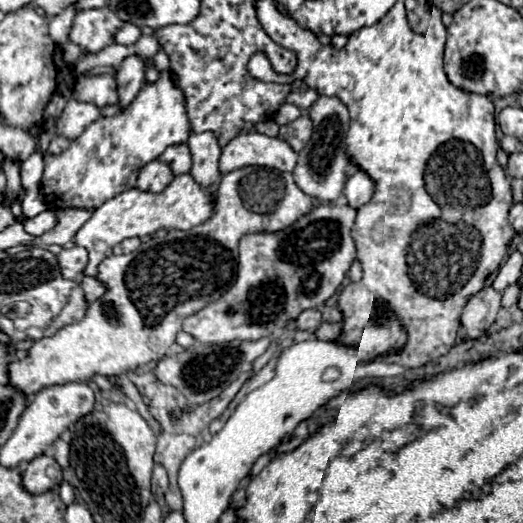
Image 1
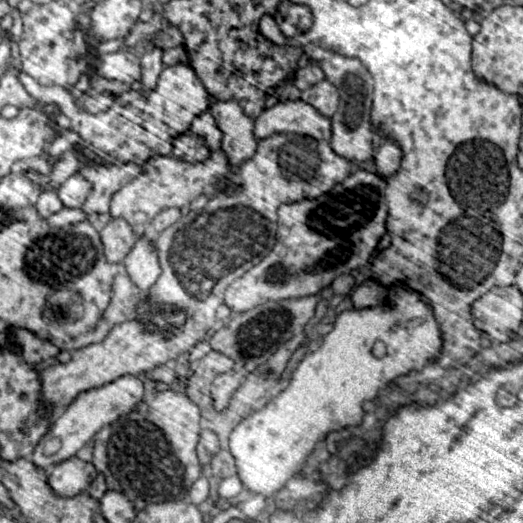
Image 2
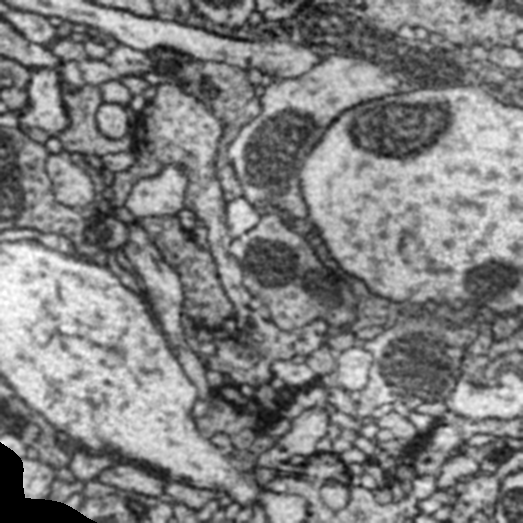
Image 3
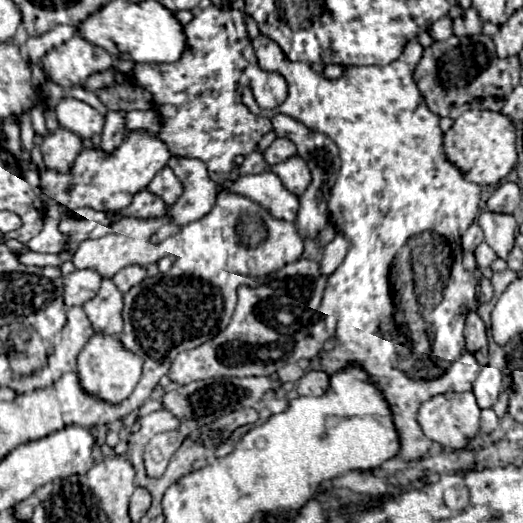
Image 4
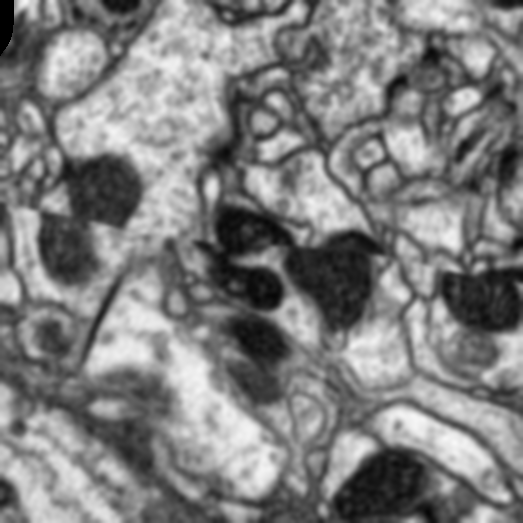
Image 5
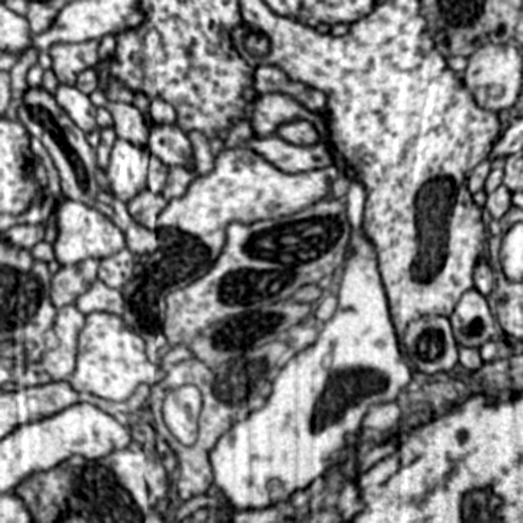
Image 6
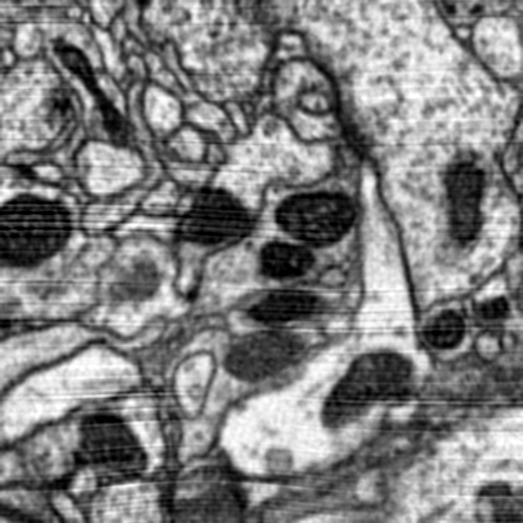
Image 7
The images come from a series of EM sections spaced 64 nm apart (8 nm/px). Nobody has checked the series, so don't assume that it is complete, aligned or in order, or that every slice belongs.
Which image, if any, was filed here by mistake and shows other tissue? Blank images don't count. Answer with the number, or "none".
3

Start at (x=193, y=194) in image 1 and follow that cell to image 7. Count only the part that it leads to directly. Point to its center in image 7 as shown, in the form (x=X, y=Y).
(x=107, y=168)

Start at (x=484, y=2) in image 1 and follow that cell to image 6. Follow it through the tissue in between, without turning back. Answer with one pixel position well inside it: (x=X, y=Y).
(x=495, y=72)

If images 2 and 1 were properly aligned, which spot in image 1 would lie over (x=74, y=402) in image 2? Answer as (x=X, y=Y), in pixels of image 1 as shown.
(x=32, y=399)

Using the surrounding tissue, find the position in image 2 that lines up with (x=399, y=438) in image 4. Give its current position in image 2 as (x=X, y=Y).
(x=447, y=344)

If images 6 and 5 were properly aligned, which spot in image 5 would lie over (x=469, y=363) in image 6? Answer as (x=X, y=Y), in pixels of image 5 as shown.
(x=11, y=353)

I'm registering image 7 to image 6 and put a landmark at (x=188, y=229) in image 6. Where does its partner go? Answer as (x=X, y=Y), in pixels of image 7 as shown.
(x=235, y=191)

